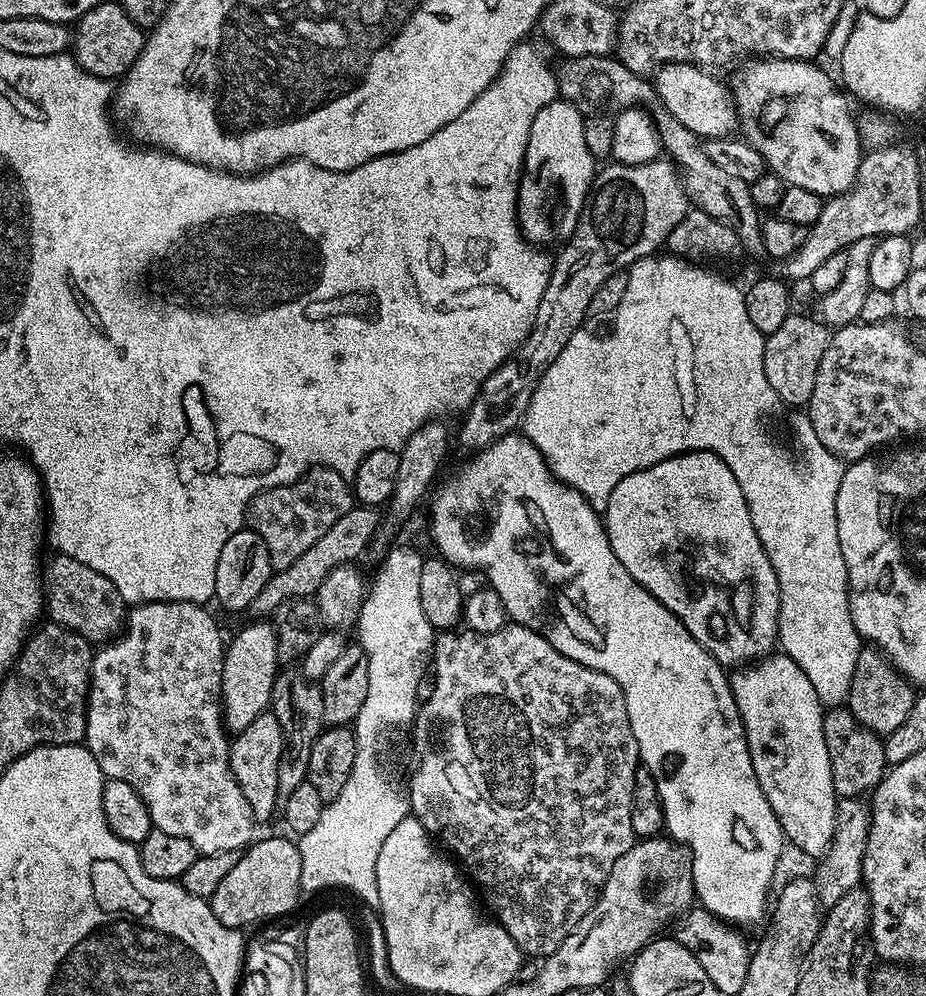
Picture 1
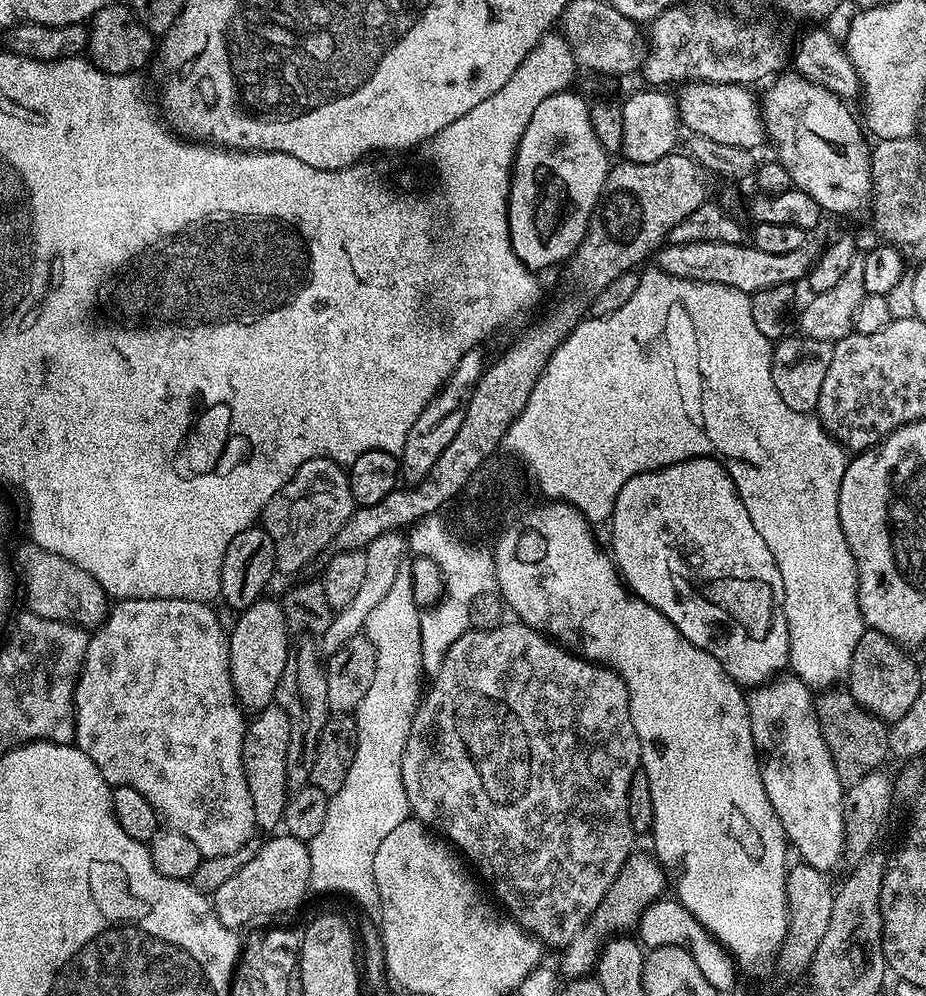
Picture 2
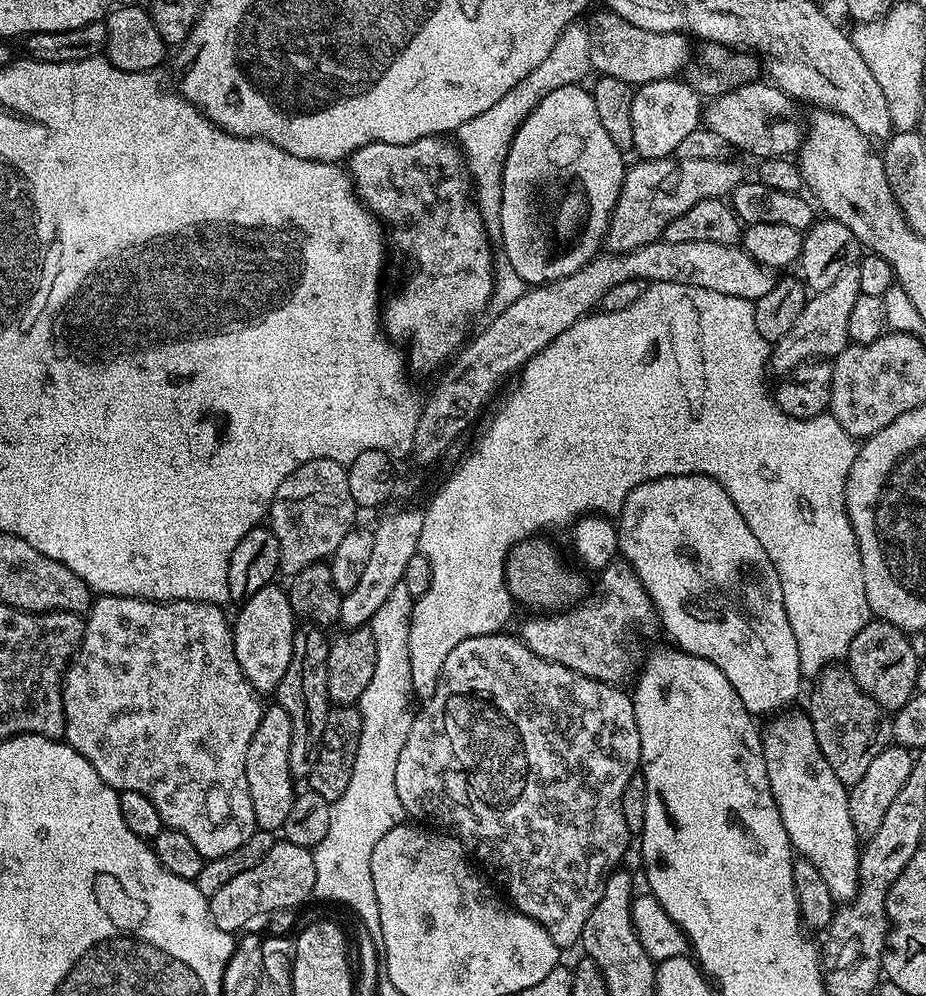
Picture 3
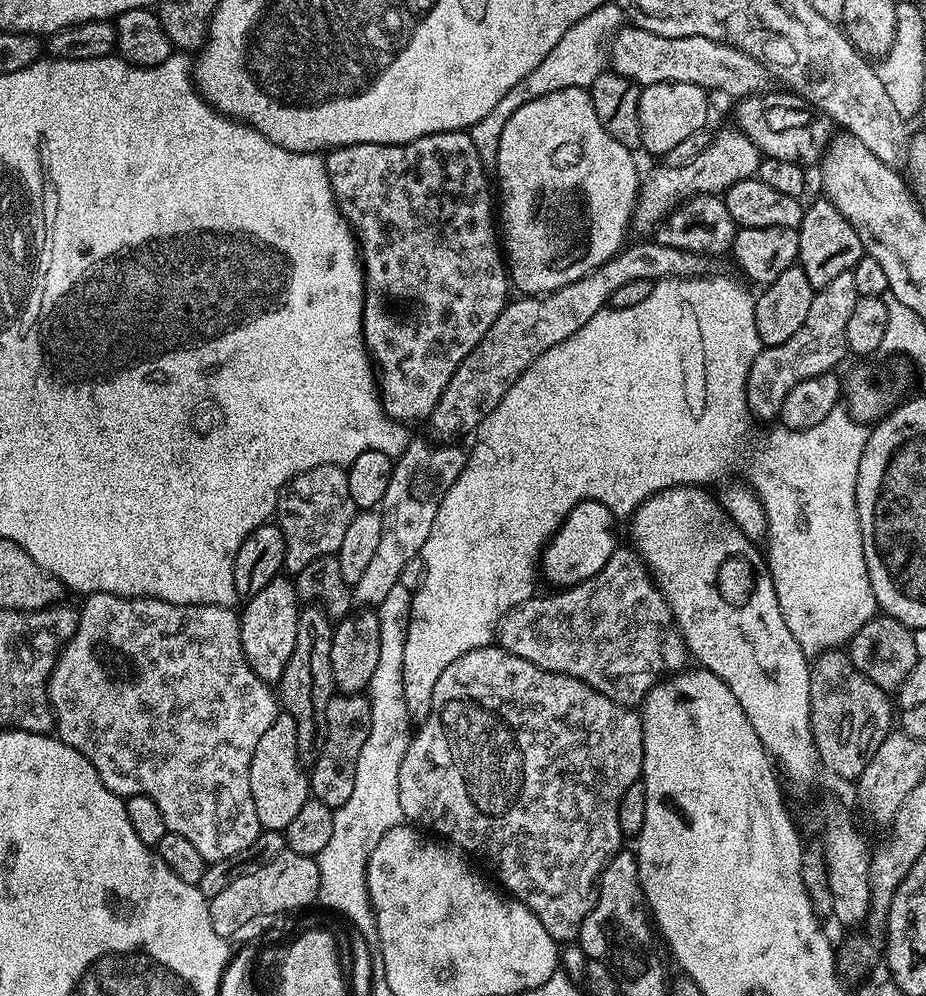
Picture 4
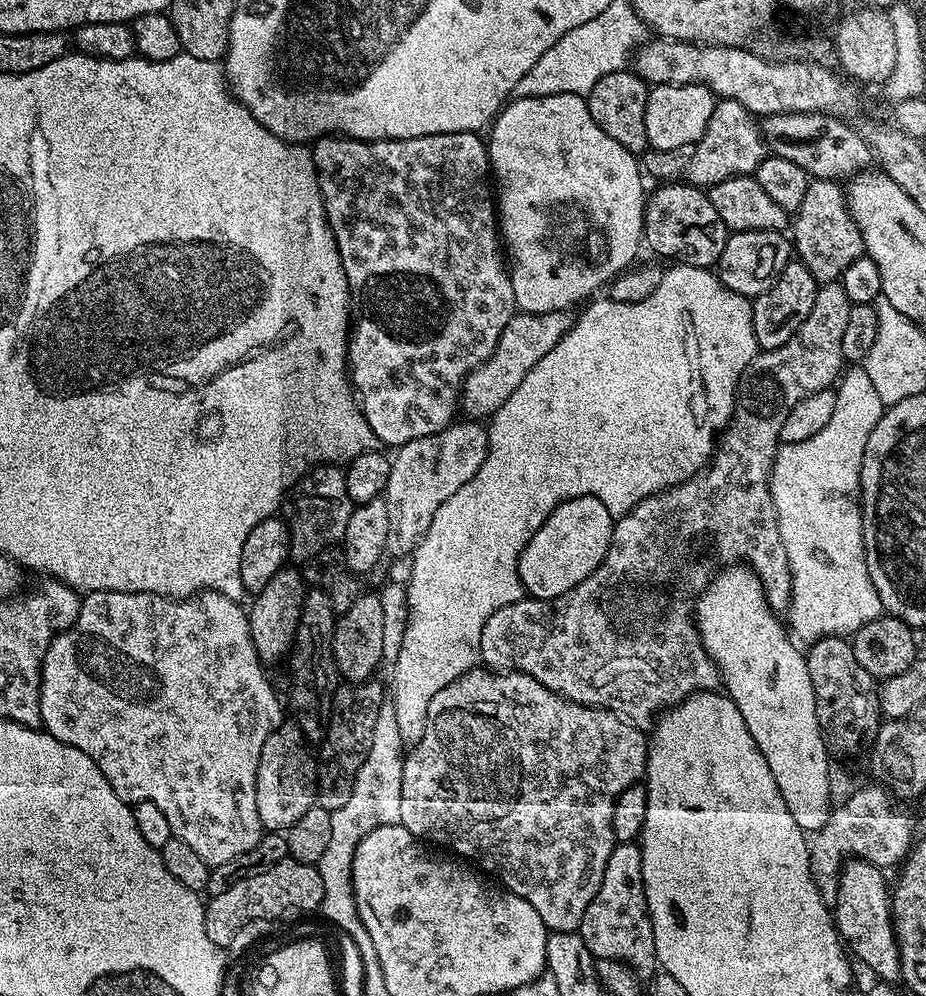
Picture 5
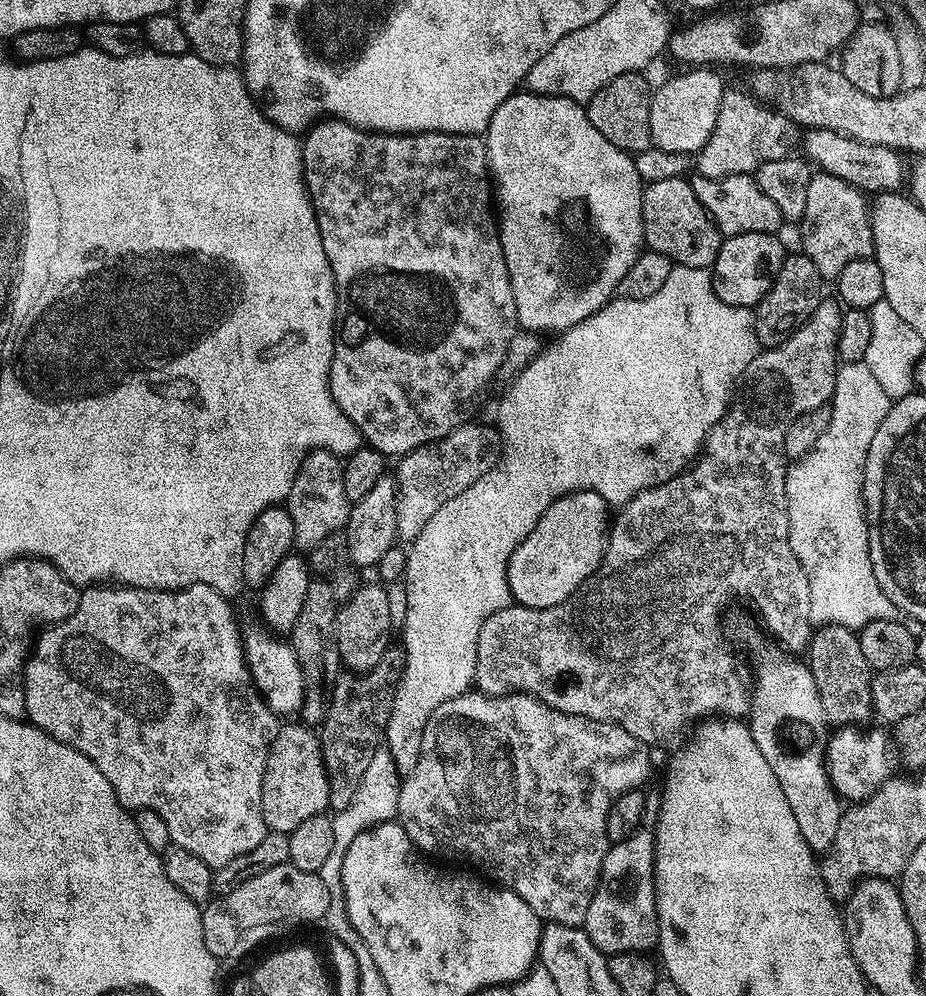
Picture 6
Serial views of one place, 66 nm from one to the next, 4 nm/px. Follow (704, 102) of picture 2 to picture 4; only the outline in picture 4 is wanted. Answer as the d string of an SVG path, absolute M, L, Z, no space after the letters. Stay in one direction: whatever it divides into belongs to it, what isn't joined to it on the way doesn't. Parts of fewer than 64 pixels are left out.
M795 94L768 95L743 97L737 103L740 105L736 108L735 127L742 134L746 134L746 138L750 138L750 142L754 142L756 149L764 156L782 158L801 166L819 165L834 135L832 120L811 104L805 104Z

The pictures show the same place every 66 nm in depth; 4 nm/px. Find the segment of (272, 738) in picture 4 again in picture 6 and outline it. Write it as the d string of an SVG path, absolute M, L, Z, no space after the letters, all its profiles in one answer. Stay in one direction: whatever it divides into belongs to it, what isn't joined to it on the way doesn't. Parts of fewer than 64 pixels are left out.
M288 722L281 727L268 751L268 765L262 782L262 814L269 830L292 832L306 818L329 811L330 786L320 749L319 735L303 722Z

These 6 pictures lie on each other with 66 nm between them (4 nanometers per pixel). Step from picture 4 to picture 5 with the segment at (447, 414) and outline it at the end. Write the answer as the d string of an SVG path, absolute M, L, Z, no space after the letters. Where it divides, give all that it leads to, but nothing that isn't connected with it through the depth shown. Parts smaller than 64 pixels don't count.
M571 311L547 312L537 316L520 312L513 316L506 330L502 330L494 354L490 354L484 364L479 364L464 379L464 387L460 389L459 411L477 422L491 418L502 406L502 402L506 402L506 398L510 398L510 394L518 390L518 382L522 382L522 378L526 378L532 367L542 362L542 358L546 358L546 354L550 354L554 346L558 346L558 342L572 329L573 323Z

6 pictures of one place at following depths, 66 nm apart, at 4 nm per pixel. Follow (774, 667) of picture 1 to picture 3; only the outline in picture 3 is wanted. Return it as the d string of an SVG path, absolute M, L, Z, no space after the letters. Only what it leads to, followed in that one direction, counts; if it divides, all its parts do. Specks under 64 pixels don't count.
M788 710L783 713L784 720L776 720L767 729L762 732L762 739L764 742L764 757L766 758L766 774L768 775L768 785L774 794L774 802L780 811L782 818L782 826L786 826L786 834L790 838L793 849L803 859L814 862L814 866L818 869L818 874L822 874L822 882L826 882L826 890L830 890L830 898L838 906L849 904L854 898L854 894L858 894L858 886L860 885L860 849L862 841L860 835L854 830L854 822L850 822L850 802L848 801L849 789L838 778L838 774L834 774L834 770L830 770L830 762L826 762L826 758L822 754L822 750L818 746L818 738L814 738L814 730L810 718L803 711L792 712L796 710Z

